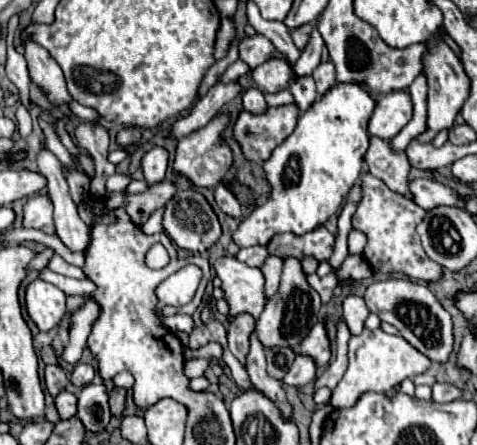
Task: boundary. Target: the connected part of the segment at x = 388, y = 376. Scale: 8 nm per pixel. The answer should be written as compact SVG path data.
M363 328L359 336L351 336L349 340L349 366L337 388L331 396L333 408L349 408L353 406L361 394L373 390L373 392L389 392L397 388L405 378L417 376L427 372L431 366L431 360L423 356L419 350L415 350L403 336L393 336L379 330Z

